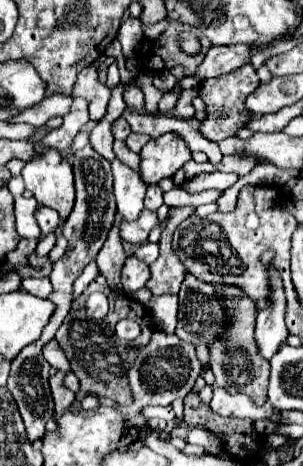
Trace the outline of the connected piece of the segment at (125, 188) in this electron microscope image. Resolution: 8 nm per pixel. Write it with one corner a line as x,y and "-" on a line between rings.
118,158
112,160
112,174
114,174
114,194
118,214
122,216
122,220
140,218
140,212
144,210
142,202
146,194
146,184
138,178
134,170
130,170

